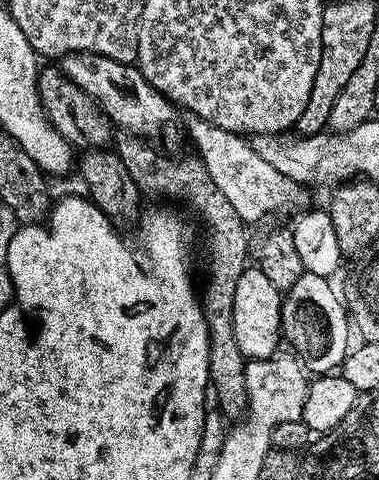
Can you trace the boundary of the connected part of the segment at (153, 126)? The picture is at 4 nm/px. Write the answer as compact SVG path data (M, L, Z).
M72 52L59 61L58 68L67 80L74 82L74 86L98 102L98 106L121 133L156 142L163 134L164 127L176 116L177 109L154 86L150 86L150 82L146 82L136 64L123 64L114 58L89 52Z

